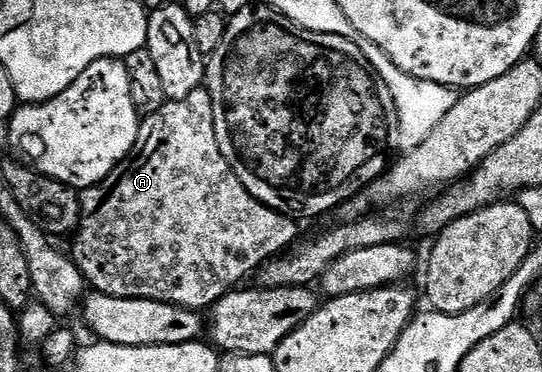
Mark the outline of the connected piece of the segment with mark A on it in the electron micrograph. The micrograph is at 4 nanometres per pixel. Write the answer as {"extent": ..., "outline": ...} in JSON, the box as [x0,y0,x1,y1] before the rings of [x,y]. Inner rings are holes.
{"extent":[73,87,300,311],"outline":[[[203,87],[193,91],[193,95],[185,95],[185,99],[168,101],[156,113],[147,113],[142,118],[139,127],[139,141],[131,148],[131,153],[112,171],[110,177],[106,177],[101,183],[82,190],[79,206],[83,216],[79,218],[79,228],[73,237],[73,240],[75,240],[73,260],[76,267],[83,273],[86,284],[94,292],[104,293],[110,297],[168,301],[174,305],[196,311],[210,310],[211,306],[219,300],[221,290],[224,287],[242,286],[246,282],[243,280],[250,273],[252,276],[272,257],[280,256],[284,251],[290,250],[300,240],[299,229],[295,226],[296,218],[286,213],[279,213],[268,205],[262,205],[253,195],[249,195],[249,191],[245,191],[241,179],[237,179],[235,170],[227,162],[225,155],[221,155],[221,147],[217,143],[217,127],[213,119],[213,99],[208,95],[206,88]]]}

